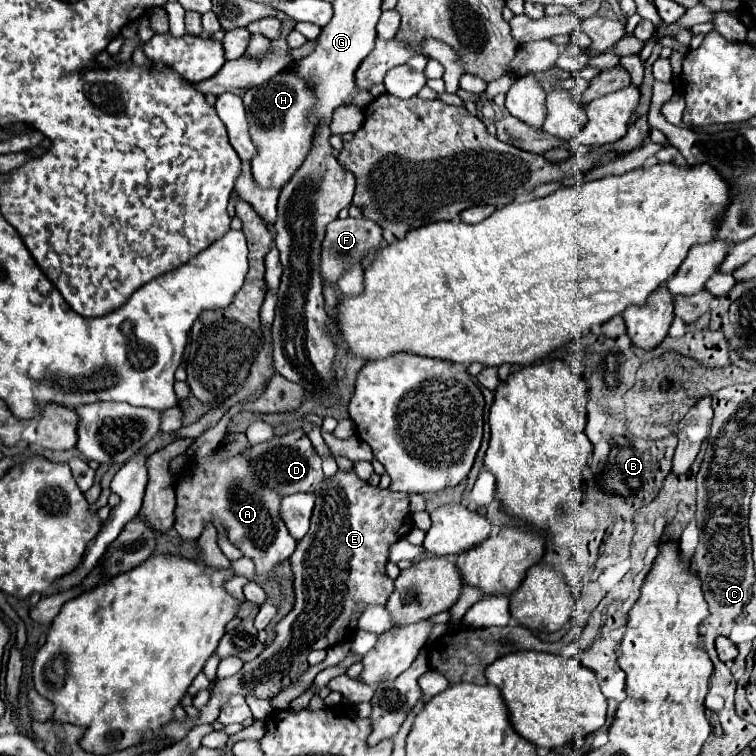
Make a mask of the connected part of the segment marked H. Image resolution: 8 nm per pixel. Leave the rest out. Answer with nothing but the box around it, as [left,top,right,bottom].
[244,70,316,188]

